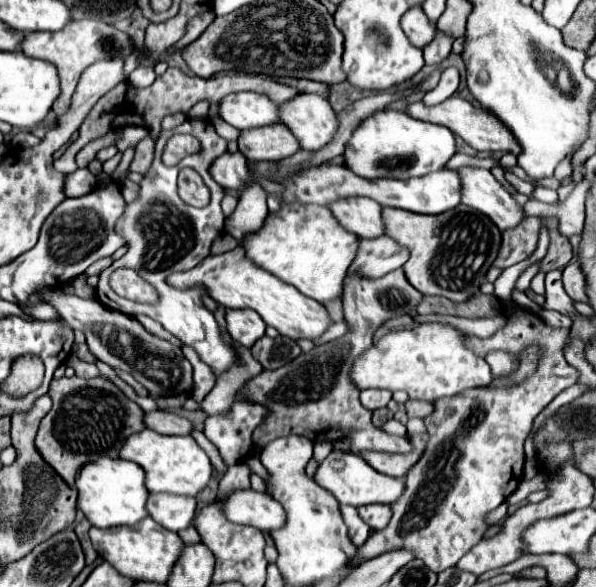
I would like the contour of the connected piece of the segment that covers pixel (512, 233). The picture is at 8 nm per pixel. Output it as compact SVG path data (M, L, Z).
M530 216L528 222L524 226L520 226L520 230L506 230L504 244L500 246L500 254L494 262L494 266L504 270L504 268L528 258L536 248L540 224L542 224L540 218Z

